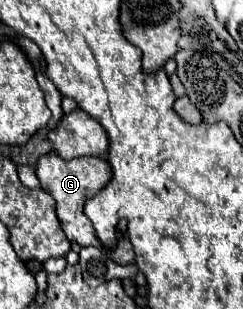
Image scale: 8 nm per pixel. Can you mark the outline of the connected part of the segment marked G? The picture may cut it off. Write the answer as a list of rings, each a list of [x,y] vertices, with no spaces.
[[[47,153],[37,163],[37,177],[41,181],[41,187],[55,199],[55,213],[61,221],[61,227],[63,227],[67,239],[79,243],[81,247],[93,245],[93,247],[103,249],[101,241],[95,237],[97,233],[95,233],[89,217],[83,213],[83,207],[85,207],[87,199],[91,199],[97,191],[101,191],[109,183],[109,179],[111,179],[109,161],[105,157],[79,157],[79,159],[65,161],[57,153]]]

